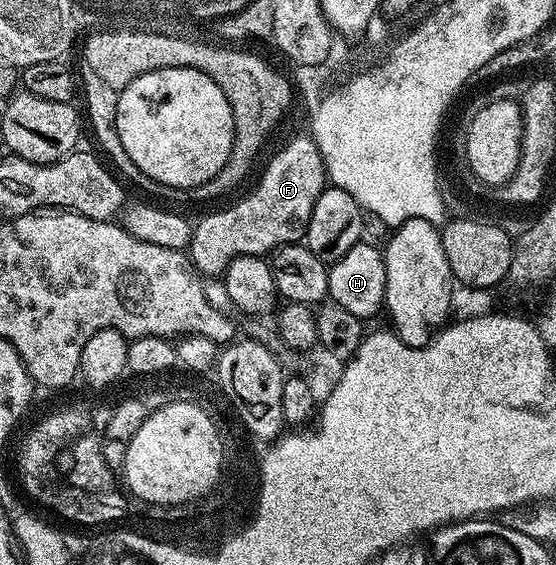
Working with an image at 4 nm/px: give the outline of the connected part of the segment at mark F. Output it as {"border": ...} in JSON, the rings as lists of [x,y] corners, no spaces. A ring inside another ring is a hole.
{"border":[[[310,136],[287,141],[263,169],[263,178],[248,197],[228,209],[219,209],[194,222],[189,246],[189,260],[204,278],[218,278],[235,257],[270,255],[283,245],[302,242],[307,235],[313,207],[323,194],[329,178],[323,157]]]}

